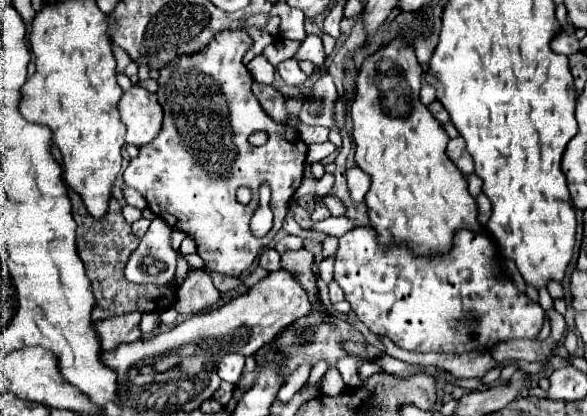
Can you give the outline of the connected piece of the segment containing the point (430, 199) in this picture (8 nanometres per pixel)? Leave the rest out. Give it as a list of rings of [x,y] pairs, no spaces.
[[[378,49],[372,57],[364,59],[362,67],[356,71],[354,87],[356,97],[350,107],[354,121],[354,143],[356,143],[356,163],[362,171],[372,177],[370,191],[366,193],[366,205],[370,215],[370,225],[378,231],[378,241],[384,245],[408,243],[416,255],[444,253],[452,247],[452,233],[456,229],[484,231],[476,221],[476,201],[466,189],[466,177],[448,159],[446,145],[450,141],[444,125],[434,119],[428,107],[420,101],[422,67],[404,67],[396,59],[380,59],[384,49]]]

